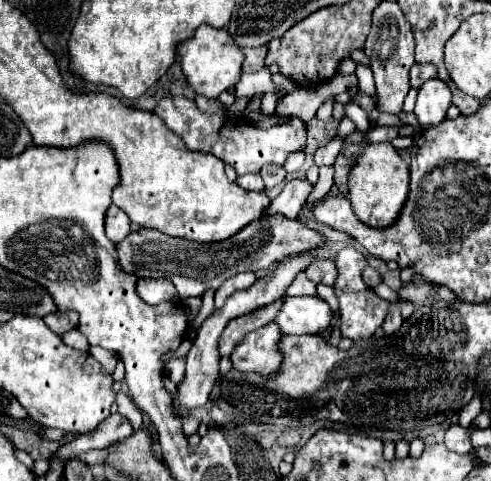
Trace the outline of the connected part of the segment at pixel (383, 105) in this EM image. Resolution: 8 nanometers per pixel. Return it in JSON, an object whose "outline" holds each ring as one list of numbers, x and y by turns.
{"outline":[[381,1,373,11,373,27,365,43,365,55,371,61,371,69,375,75,377,87,377,109,381,113,399,115,403,109,403,99,409,91,409,69,413,67,413,33,405,15,401,13,397,3]]}

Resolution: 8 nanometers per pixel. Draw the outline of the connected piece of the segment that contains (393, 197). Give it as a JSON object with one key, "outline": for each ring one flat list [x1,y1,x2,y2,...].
{"outline":[[391,143,367,145,349,175,349,201,357,219,373,229,395,225,409,195,409,165,397,155]]}

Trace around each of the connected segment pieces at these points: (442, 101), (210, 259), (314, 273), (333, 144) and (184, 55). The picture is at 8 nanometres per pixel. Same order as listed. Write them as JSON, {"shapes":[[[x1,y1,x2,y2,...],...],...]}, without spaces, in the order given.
{"shapes":[[[433,77,419,87,417,103,415,103,415,117,421,125,435,125,445,119,445,113,451,105,451,91,445,81]],[[269,215,243,227,241,233,231,237,231,241,221,243,193,243,175,237,167,237,155,229,133,231,127,239,117,243,117,255,121,259,121,269,125,273,137,275,139,279,167,279,175,285,181,299,203,297,207,289,219,289,223,281,241,271,269,269,273,263,285,259,287,255,311,249,321,237,309,231,305,225,283,215]],[[319,259,319,261,313,261,307,269,305,269,305,275,309,281,313,281,315,285,323,283,323,285,333,285,337,273,335,273,335,263,331,259]],[[337,135,333,141,329,141,327,145,319,147,317,153,315,153,315,165,317,165,317,167,333,165,335,159,337,159,337,155,343,151,343,147,345,147,345,143,347,143,349,137,351,137,351,135]],[[201,25,195,31,193,39,183,41,179,45,177,53,181,57,183,73,197,95,215,99,215,97,219,97,219,93,235,87,241,77,241,65,243,65,245,55,241,51,241,47,235,43,235,39,225,29,213,29,209,25]]]}

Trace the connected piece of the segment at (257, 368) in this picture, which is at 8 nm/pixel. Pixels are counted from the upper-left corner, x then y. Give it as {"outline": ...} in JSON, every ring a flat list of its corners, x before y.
{"outline":[[271,321,267,323,265,327,257,329,257,331,251,331,231,353,231,361,233,361,233,367,241,373,257,373,257,375,263,375,263,377,269,377,273,373,277,373,279,369,279,361,281,361,281,353,277,351,277,341,281,339,281,333,279,333,279,327]]}

